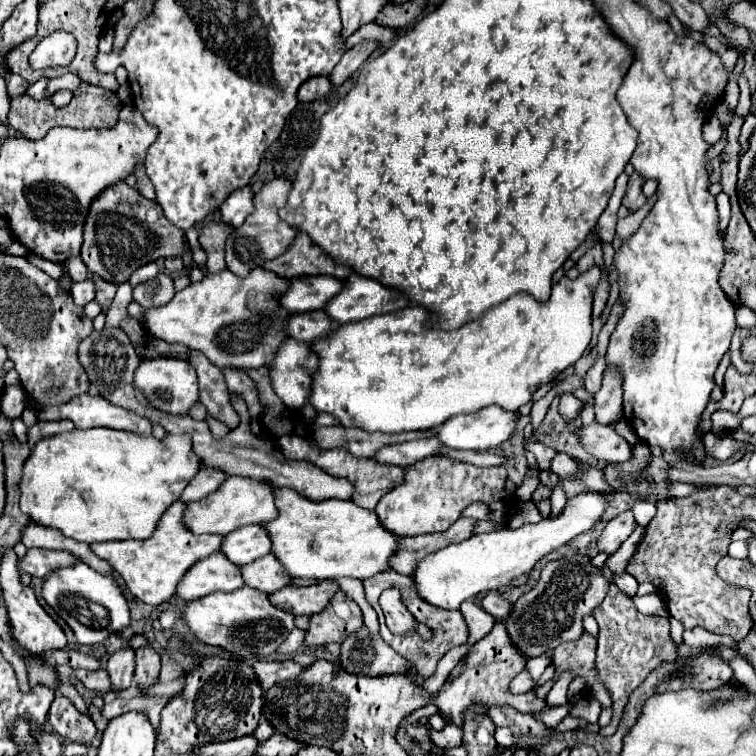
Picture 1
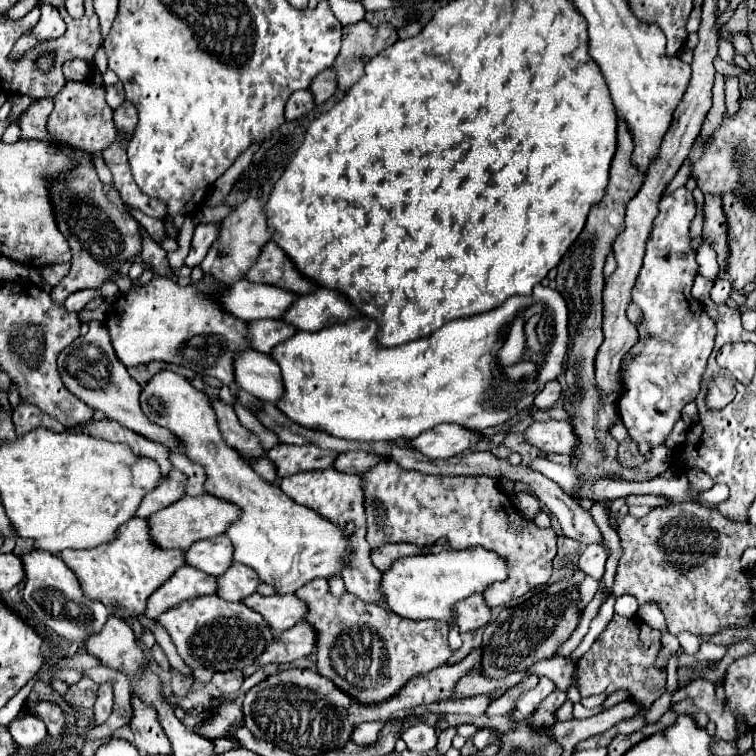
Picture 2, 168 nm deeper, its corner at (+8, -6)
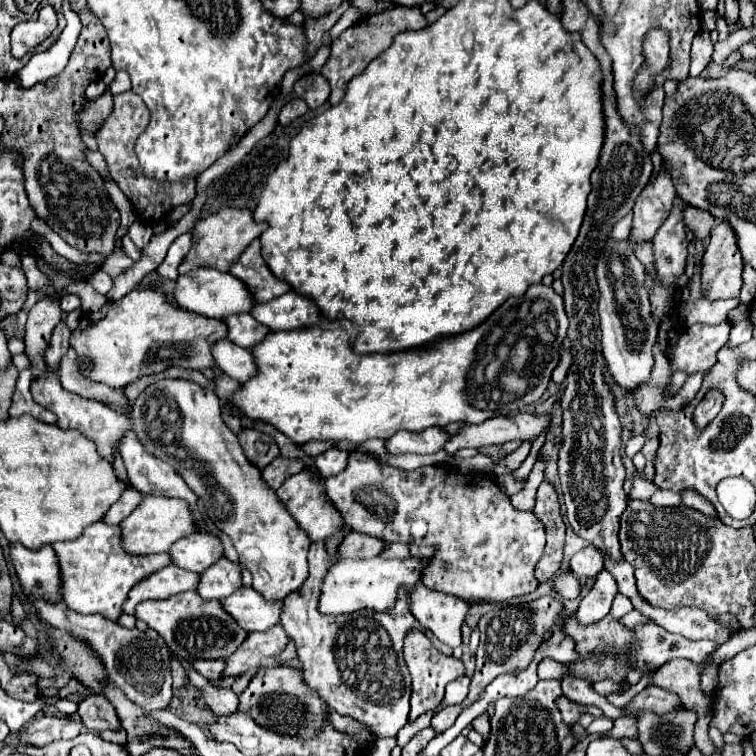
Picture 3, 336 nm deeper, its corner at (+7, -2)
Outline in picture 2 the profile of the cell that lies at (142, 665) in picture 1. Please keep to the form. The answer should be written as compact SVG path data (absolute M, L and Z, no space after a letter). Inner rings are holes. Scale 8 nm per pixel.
M132 698L134 716L130 722L134 734L134 746L138 750L146 750L146 754L172 754L170 740L166 738L154 710L150 706L142 706L138 698Z

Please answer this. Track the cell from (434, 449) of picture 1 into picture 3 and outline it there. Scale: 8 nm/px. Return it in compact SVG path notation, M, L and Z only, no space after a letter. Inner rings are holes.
M331 448L315 458L315 466L323 478L329 478L331 474L339 474L343 466L347 466L347 452L339 448Z

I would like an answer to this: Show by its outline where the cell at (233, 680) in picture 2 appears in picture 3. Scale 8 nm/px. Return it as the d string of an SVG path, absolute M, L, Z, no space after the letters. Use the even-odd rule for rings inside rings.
M197 660L193 668L201 672L207 680L221 680L223 678L223 660Z

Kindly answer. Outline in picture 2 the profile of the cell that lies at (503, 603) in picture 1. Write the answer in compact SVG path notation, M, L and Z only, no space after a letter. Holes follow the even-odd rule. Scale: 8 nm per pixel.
M380 460L376 466L360 474L364 482L364 508L366 508L366 540L374 546L384 546L392 542L408 542L416 546L430 546L436 540L444 538L452 550L466 550L472 546L482 546L486 550L496 552L508 564L508 578L502 582L494 582L486 588L486 592L474 594L470 598L460 600L454 606L454 616L450 624L456 624L460 632L472 632L490 622L490 608L506 604L512 598L524 596L526 592L546 584L552 576L552 560L556 556L556 532L552 528L538 528L534 520L524 518L510 502L510 498L500 490L500 482L490 476L432 476L416 470L404 470L392 460Z

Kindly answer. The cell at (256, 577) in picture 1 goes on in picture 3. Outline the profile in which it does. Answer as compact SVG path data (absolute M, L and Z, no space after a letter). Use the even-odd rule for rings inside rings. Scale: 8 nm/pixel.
M221 558L201 574L197 592L201 594L201 598L207 598L207 600L223 600L227 598L227 594L233 594L235 590L239 590L239 586L243 586L241 564Z

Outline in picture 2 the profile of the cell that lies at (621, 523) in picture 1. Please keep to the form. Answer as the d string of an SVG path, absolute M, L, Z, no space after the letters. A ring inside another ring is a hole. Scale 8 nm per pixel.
M586 546L586 550L578 558L578 568L586 574L592 576L594 580L600 580L604 574L604 564L606 564L606 550L602 546Z

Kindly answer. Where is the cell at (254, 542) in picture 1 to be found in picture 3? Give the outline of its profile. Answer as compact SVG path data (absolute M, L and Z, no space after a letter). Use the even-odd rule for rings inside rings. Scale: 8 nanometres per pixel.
M193 532L181 540L177 540L169 550L173 564L191 572L203 572L207 566L213 566L219 558L223 558L223 544L217 536L207 532Z

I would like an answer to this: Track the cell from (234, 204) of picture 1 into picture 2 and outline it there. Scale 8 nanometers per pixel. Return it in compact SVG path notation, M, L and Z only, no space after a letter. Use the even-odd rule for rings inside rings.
M198 224L194 230L194 236L192 236L190 252L184 260L184 266L188 266L188 268L198 266L198 262L202 262L202 258L206 256L210 242L214 242L216 234L218 234L218 224Z

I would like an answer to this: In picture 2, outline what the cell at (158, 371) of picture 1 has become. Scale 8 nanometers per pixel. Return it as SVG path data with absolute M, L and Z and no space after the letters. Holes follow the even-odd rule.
M162 370L142 390L140 406L152 424L174 434L182 446L182 454L190 462L204 468L206 494L240 508L242 514L224 532L234 546L234 560L238 564L250 566L258 578L274 586L278 594L296 592L314 578L330 578L342 572L350 554L350 530L338 530L330 520L314 514L314 510L294 504L280 486L256 474L252 466L224 442L216 426L216 412L204 392L196 390L184 376Z

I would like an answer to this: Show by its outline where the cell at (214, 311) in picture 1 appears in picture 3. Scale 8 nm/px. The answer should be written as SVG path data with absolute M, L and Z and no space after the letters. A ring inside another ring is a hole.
M139 286L121 300L107 302L97 314L83 314L71 334L71 346L93 362L87 376L113 388L127 386L143 374L157 374L169 366L191 370L215 368L211 346L227 338L227 324L175 306L161 288Z

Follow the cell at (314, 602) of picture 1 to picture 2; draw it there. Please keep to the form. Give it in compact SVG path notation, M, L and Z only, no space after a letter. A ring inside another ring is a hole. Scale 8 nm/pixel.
M250 594L242 600L250 610L258 612L266 624L274 632L288 630L296 622L302 620L302 614L306 614L306 606L302 606L302 600L294 594L272 594L272 596L260 596Z

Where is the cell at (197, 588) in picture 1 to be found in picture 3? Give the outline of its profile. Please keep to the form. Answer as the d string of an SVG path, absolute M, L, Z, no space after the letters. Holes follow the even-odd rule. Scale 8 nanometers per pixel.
M167 566L165 570L159 570L157 574L151 574L151 578L145 578L135 586L135 590L129 592L127 604L123 604L125 614L133 614L135 606L145 600L159 600L159 598L171 598L179 592L195 590L199 586L199 574L191 570L179 570L179 566Z

